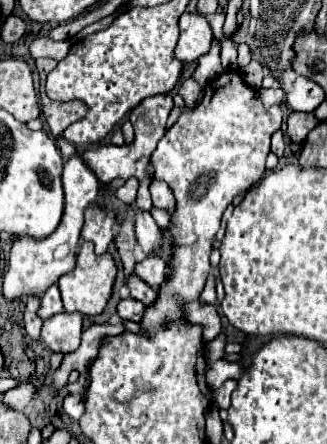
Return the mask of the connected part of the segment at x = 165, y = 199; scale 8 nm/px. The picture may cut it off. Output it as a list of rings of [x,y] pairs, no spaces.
[[[151,182],[151,198],[153,198],[153,206],[163,208],[163,210],[173,210],[173,194],[169,194],[169,186],[165,186],[165,182]]]

